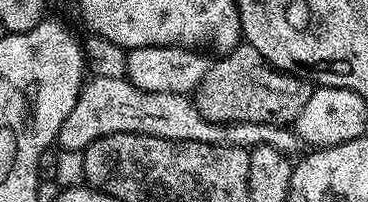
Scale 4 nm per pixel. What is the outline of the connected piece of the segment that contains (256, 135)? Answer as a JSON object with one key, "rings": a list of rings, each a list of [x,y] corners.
{"rings":[[[97,76],[86,79],[82,83],[77,105],[71,110],[71,114],[67,114],[61,133],[57,135],[56,143],[62,144],[69,152],[80,153],[91,142],[107,134],[120,132],[147,134],[168,140],[222,144],[246,150],[264,146],[286,154],[293,154],[293,151],[299,148],[297,134],[292,127],[255,122],[216,124],[203,118],[196,103],[188,95],[180,92],[148,92],[139,90],[128,78]]]}

